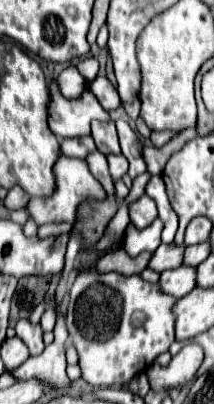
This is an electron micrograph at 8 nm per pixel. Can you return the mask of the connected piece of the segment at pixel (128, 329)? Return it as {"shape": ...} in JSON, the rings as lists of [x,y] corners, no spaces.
{"shape":[[[92,151],[86,157],[88,169],[92,171],[92,175],[102,183],[104,191],[106,191],[106,199],[96,201],[96,199],[86,199],[80,203],[78,215],[76,215],[76,223],[74,229],[82,235],[82,251],[78,255],[78,273],[74,277],[72,289],[70,289],[70,299],[68,299],[68,313],[66,313],[66,327],[72,339],[72,345],[78,351],[78,365],[82,369],[82,379],[86,383],[90,383],[92,387],[122,387],[128,381],[132,381],[136,375],[144,373],[154,359],[168,351],[168,347],[174,343],[174,325],[176,325],[176,315],[174,315],[174,305],[176,305],[176,297],[164,293],[160,289],[160,285],[148,283],[144,281],[140,275],[134,277],[124,277],[120,273],[98,273],[96,271],[96,263],[102,255],[106,255],[110,249],[106,251],[94,251],[92,247],[106,235],[108,223],[112,221],[112,217],[118,211],[118,197],[114,191],[114,179],[108,173],[108,161],[106,155],[100,151]]]}

